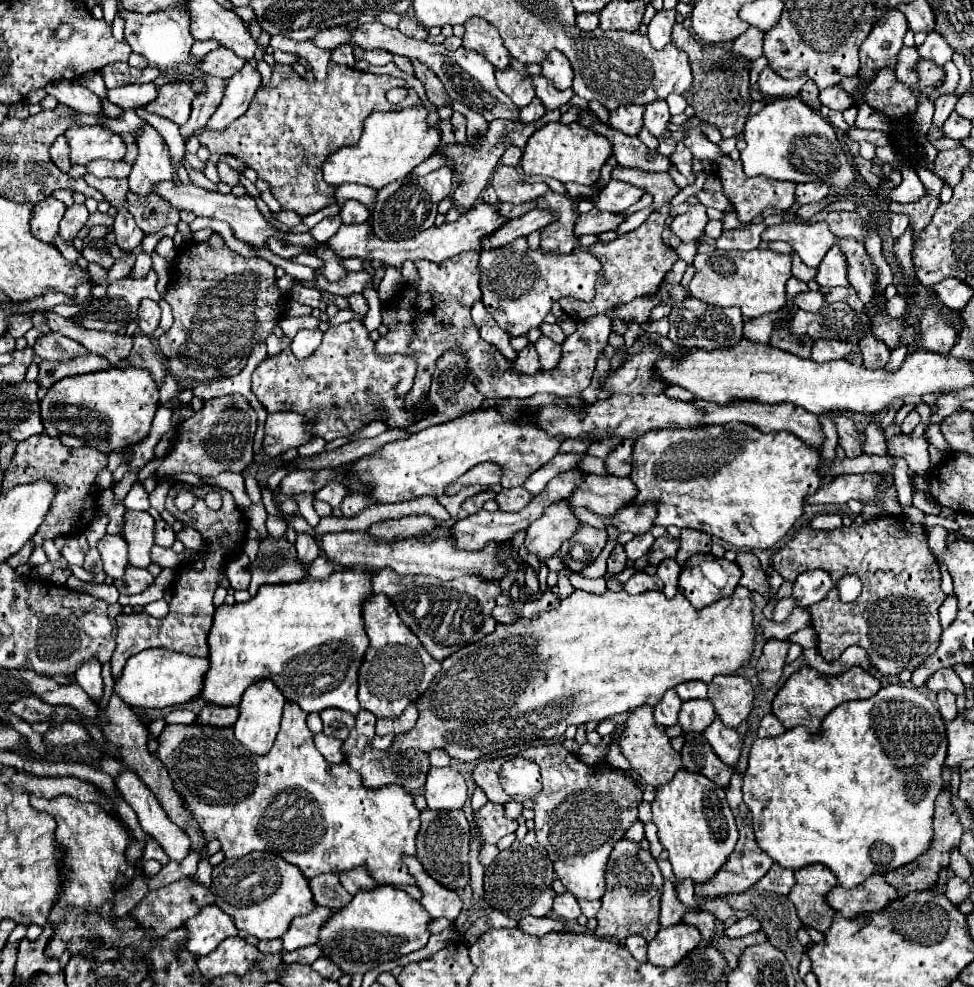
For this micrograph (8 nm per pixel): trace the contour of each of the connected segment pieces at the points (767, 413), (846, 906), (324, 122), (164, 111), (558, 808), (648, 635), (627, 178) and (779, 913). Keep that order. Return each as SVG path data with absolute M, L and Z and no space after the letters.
M693 400L697 402L703 410L709 410L709 424L727 424L727 422L745 422L753 428L757 428L759 432L767 434L767 432L791 432L795 436L799 436L807 446L815 448L821 452L823 448L823 442L825 442L825 434L823 434L823 428L817 420L817 416L813 412L807 412L807 410L801 410L799 406L789 406L789 404L781 404L781 406L765 406L761 402L737 402L737 406L717 406L717 404L711 404L711 402L701 402L701 400Z
M871 874L863 884L855 888L835 886L827 894L827 902L831 908L839 910L845 918L853 918L859 914L871 914L883 910L889 898L895 898L895 888L891 888L881 874Z
M285 64L273 66L273 76L267 88L261 88L249 110L233 122L233 126L227 126L223 132L207 132L199 130L195 136L203 146L211 150L211 154L231 154L235 158L241 158L247 166L251 166L261 180L271 184L271 194L277 198L277 202L283 206L283 210L293 210L299 216L313 214L321 210L323 206L333 204L333 194L335 188L327 186L327 182L321 178L321 162L325 160L325 154L331 154L333 150L355 144L359 142L363 134L363 122L369 114L383 110L403 110L409 106L421 104L421 98L413 88L409 88L405 104L389 104L385 98L385 92L393 86L405 86L403 80L393 78L393 76L377 76L371 72L363 72L357 68L347 68L347 66L337 66L329 64L329 76L325 82L307 82L297 74L291 74L291 70Z
M175 82L175 84L165 84L157 88L157 98L145 106L147 112L159 114L177 126L183 126L189 118L189 106L193 102L195 94L189 84L185 82Z
M561 742L527 748L521 754L537 762L543 776L543 792L533 800L523 800L523 806L527 808L531 808L533 804L531 810L535 812L537 840L545 846L549 858L553 860L559 880L577 900L599 900L605 892L605 864L609 858L609 850L613 848L613 842L621 840L625 830L637 820L637 804L641 802L639 784L629 782L621 770L613 770L611 766L583 764L577 756L567 752Z
M737 586L735 592L727 598L721 598L717 602L713 602L711 606L705 606L703 610L695 610L689 600L677 592L675 598L667 598L663 592L645 592L645 594L627 594L625 590L619 592L611 592L607 590L605 594L597 596L597 594L589 594L583 590L575 590L573 594L569 594L567 598L561 600L559 608L555 610L547 610L541 612L537 620L517 620L513 624L497 624L495 632L485 636L481 642L469 644L465 648L461 648L457 654L445 658L445 662L441 662L441 670L437 672L437 678L433 678L429 690L421 696L419 700L419 720L415 724L413 730L409 730L407 734L399 734L395 736L393 744L391 744L391 752L405 752L405 750L423 750L423 752L431 752L435 748L443 748L449 752L451 758L463 760L463 762L471 762L477 760L485 754L515 746L515 744L527 744L533 742L537 738L545 738L545 740L557 740L565 734L565 728L569 724L581 726L585 722L601 722L607 718L613 718L615 714L621 712L629 712L635 710L637 706L649 704L655 706L663 694L669 688L675 688L681 682L689 682L689 680L703 680L703 682L711 682L713 676L719 674L735 674L739 668L747 666L753 654L753 646L755 646L755 624L753 624L753 600L751 600L751 592L745 586Z
M617 166L611 172L611 178L619 180L619 182L627 182L627 184L637 186L637 188L645 190L647 194L651 194L653 196L653 204L651 204L653 210L659 210L663 204L669 204L671 198L679 192L679 188L675 186L675 182L671 180L669 174L649 174L643 170Z
M761 890L759 894L755 894L755 896L751 896L751 894L725 894L725 896L717 896L717 898L707 898L707 900L725 900L733 910L739 910L739 912L749 912L749 914L753 914L759 922L761 922L761 926L763 926L763 932L769 936L769 942L777 948L777 950L781 950L785 956L787 956L787 960L789 960L789 964L795 968L795 966L799 966L799 962L801 962L801 956L803 956L803 952L805 952L805 946L803 944L799 944L799 940L797 940L797 930L801 928L801 920L799 920L799 916L797 916L797 912L795 912L795 906L791 904L791 900L787 898L787 896L779 896L779 894L773 894L773 892L767 892L767 890Z

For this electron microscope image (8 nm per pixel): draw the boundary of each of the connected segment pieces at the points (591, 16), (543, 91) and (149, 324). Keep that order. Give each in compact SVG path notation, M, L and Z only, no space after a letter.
M589 12L589 14L577 14L577 28L579 30L595 30L599 26L599 18L595 12Z
M529 76L529 78L533 82L533 86L535 86L535 96L543 102L543 106L547 110L555 110L555 108L567 104L573 98L573 90L563 90L561 92L545 76Z
M145 300L139 306L139 314L137 314L137 328L143 336L151 336L155 332L155 328L159 326L159 318L161 318L161 308L157 306L157 302L153 300Z

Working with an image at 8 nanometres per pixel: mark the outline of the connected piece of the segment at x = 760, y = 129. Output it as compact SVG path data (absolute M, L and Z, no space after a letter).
M777 98L763 106L763 110L751 116L745 122L743 138L747 142L741 150L743 170L749 176L767 176L773 180L787 182L823 182L829 184L831 192L839 198L849 196L855 186L847 188L849 182L855 182L857 174L843 152L843 146L831 126L819 112L809 108L801 98Z

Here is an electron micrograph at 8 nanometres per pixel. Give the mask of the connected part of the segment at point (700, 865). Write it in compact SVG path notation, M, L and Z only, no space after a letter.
M681 768L667 784L657 786L651 806L653 822L659 828L659 840L673 864L673 874L681 880L691 878L693 882L707 882L713 878L737 842L737 826L723 788L703 774Z

